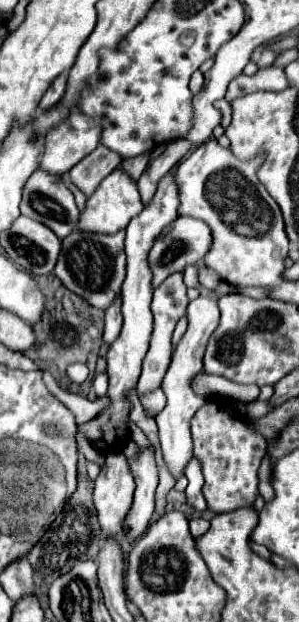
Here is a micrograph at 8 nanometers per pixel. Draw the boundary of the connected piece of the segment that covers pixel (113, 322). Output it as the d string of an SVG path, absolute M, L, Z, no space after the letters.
M116 299L116 303L112 303L112 307L108 307L108 311L106 311L102 341L106 345L114 343L116 337L120 335L120 327L122 327L122 313L120 313L120 299Z

